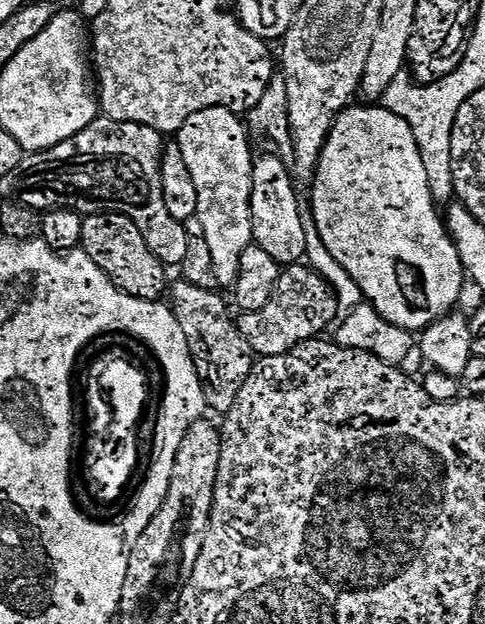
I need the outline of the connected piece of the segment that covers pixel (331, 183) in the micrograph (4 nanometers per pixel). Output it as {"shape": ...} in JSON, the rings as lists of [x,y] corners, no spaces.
{"shape":[[[347,107],[335,118],[330,133],[327,134],[327,142],[323,144],[323,152],[319,156],[315,173],[315,186],[311,189],[311,217],[315,220],[315,229],[319,232],[318,240],[324,248],[331,253],[333,259],[351,277],[352,282],[371,300],[371,305],[376,309],[378,316],[397,328],[408,331],[424,331],[436,321],[446,318],[459,301],[463,293],[463,281],[465,283],[465,272],[462,262],[459,259],[458,251],[455,249],[455,242],[448,236],[445,229],[439,233],[439,226],[435,225],[436,217],[431,217],[437,210],[437,205],[427,205],[427,172],[425,163],[419,155],[419,149],[415,143],[415,137],[411,129],[397,115],[391,114],[389,110],[382,107],[365,107],[369,109],[353,109]]]}

